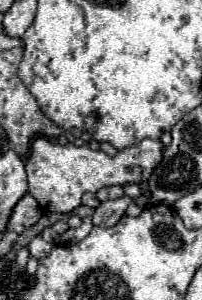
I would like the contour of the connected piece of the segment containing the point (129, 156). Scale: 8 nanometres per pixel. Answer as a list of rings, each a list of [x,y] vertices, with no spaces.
[[[37,138],[31,148],[31,156],[25,164],[29,176],[29,194],[49,212],[71,212],[81,204],[85,192],[97,192],[105,186],[125,186],[147,182],[151,172],[163,158],[161,140],[145,138],[135,146],[119,150],[115,156],[105,154],[103,150],[91,150],[87,146],[73,146],[51,142],[47,138]]]

